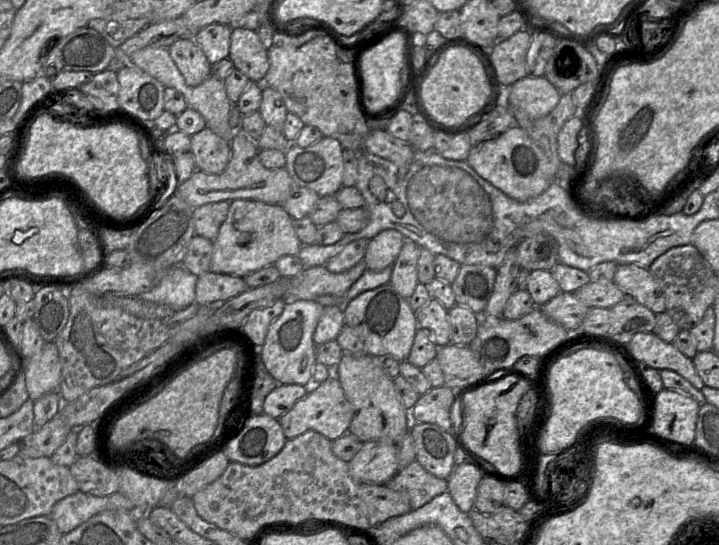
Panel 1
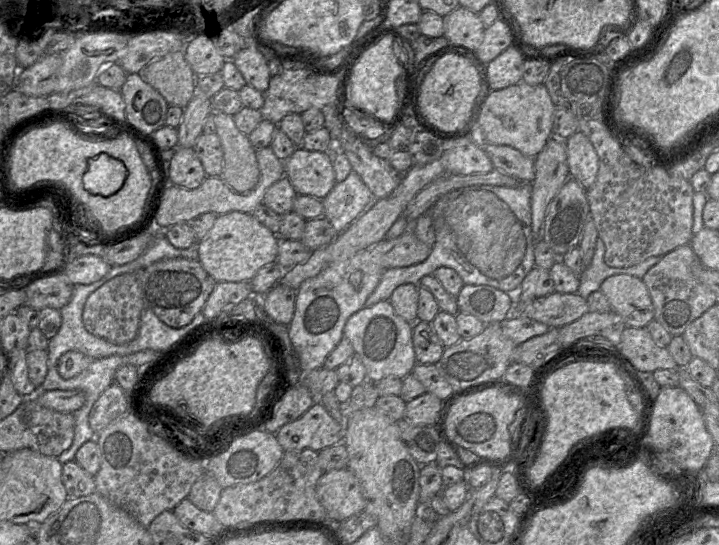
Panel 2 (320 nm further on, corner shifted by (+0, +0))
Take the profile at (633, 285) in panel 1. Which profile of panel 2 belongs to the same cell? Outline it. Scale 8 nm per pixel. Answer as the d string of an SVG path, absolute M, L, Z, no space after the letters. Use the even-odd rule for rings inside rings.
M616 274L606 278L599 289L611 304L612 311L623 318L626 327L646 327L654 320L653 302L642 279L629 274Z

